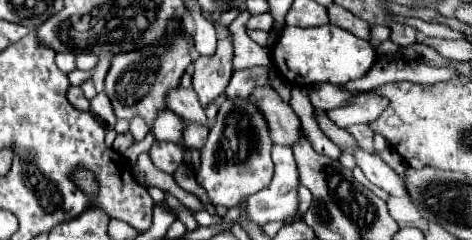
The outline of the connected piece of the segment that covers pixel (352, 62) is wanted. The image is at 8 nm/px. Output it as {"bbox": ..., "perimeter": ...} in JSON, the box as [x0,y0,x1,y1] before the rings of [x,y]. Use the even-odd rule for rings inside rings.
{"bbox":[271,25,377,85],"perimeter":[[[321,25],[321,27],[285,27],[271,47],[273,67],[291,83],[291,85],[311,85],[311,83],[335,83],[343,85],[347,81],[363,77],[377,61],[375,49],[369,41],[355,37],[353,33],[337,27],[337,25]]]}

